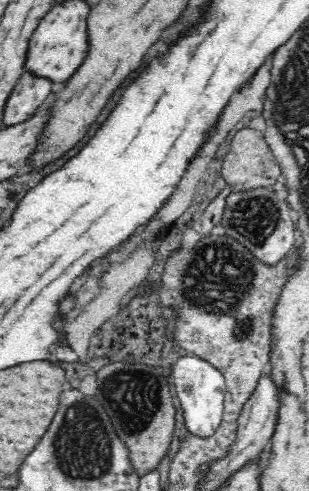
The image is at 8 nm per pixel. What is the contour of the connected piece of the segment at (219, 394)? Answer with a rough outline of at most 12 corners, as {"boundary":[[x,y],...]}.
{"boundary":[[182,354],[172,391],[192,437],[211,438],[223,420],[224,375]]}

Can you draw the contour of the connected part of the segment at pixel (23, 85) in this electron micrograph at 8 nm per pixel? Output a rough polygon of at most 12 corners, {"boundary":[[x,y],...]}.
{"boundary":[[26,71],[4,109],[4,126],[24,122],[48,102],[54,82]]}

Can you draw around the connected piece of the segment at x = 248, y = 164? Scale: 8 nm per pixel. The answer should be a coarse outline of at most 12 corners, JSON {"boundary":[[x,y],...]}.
{"boundary":[[264,131],[236,132],[221,175],[234,192],[268,189],[281,170]]}

